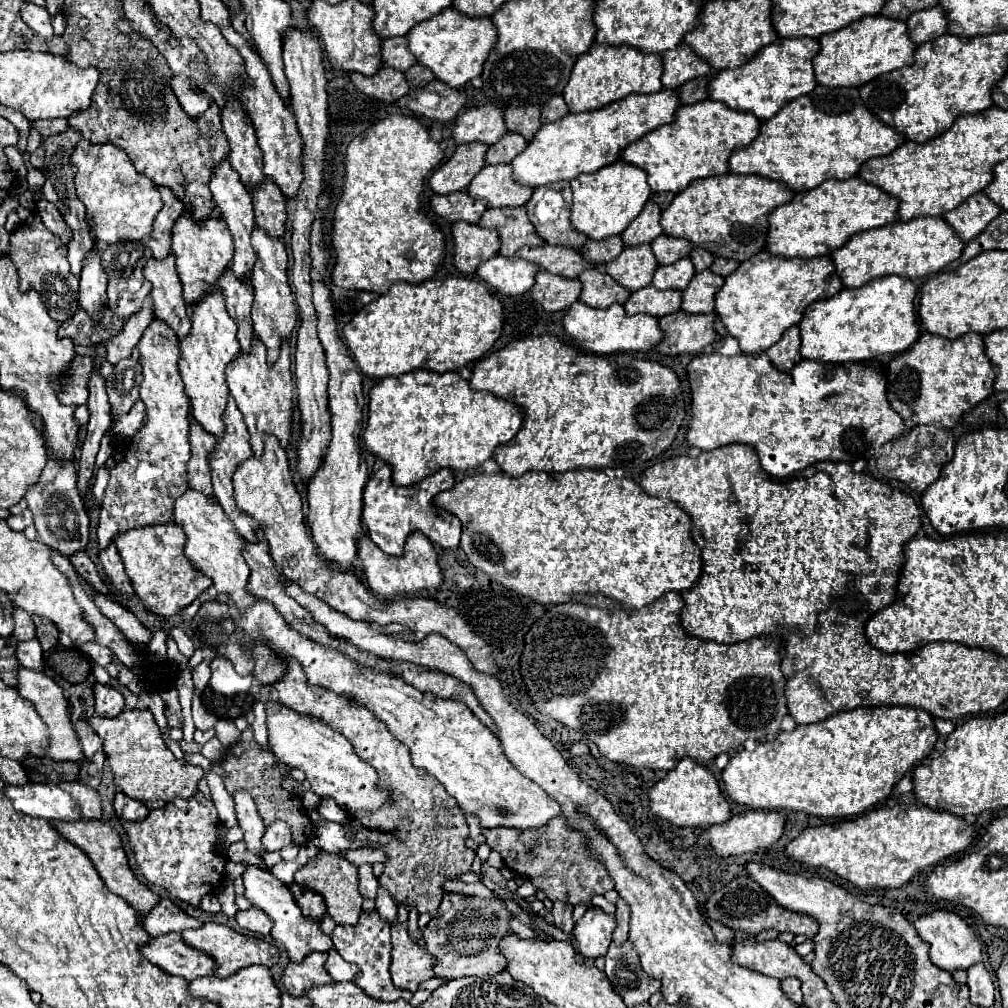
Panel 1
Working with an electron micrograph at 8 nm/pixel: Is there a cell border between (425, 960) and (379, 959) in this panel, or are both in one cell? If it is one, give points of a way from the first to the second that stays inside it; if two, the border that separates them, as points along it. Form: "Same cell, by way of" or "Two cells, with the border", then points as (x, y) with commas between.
Two cells, with the border (391, 924), (392, 959), (390, 962), (390, 974), (392, 982), (397, 989), (404, 989), (414, 993)

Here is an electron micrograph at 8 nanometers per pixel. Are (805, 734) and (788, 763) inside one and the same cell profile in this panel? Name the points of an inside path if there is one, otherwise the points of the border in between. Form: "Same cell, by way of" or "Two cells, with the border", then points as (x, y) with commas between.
Same cell, by way of (797, 735)

